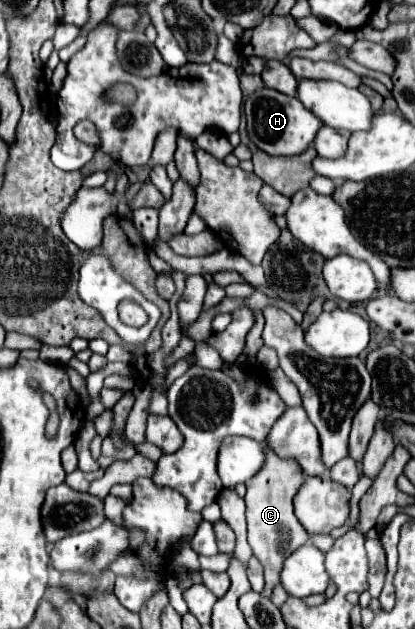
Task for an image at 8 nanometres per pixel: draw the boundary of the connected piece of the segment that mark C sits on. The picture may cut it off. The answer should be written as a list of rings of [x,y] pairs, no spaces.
[[[272,449],[266,451],[266,465],[260,469],[260,473],[256,473],[256,477],[246,481],[248,491],[244,499],[246,499],[248,543],[252,547],[254,557],[264,567],[266,587],[262,595],[268,599],[272,597],[272,589],[280,585],[280,571],[288,555],[308,541],[308,533],[306,529],[302,529],[292,507],[292,499],[298,491],[298,485],[302,485],[302,471],[294,465],[294,461],[280,461],[280,457]]]

